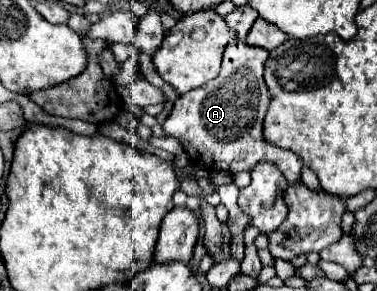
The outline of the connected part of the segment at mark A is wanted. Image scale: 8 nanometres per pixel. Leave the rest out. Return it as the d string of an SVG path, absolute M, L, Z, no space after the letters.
M233 41L225 49L221 73L185 95L181 95L173 111L163 123L165 135L175 137L193 165L207 171L223 171L229 175L251 171L257 163L275 163L285 175L289 185L299 185L303 163L291 151L273 147L263 141L263 117L269 107L269 91L263 81L263 67L269 53L261 47L249 47L243 41Z

